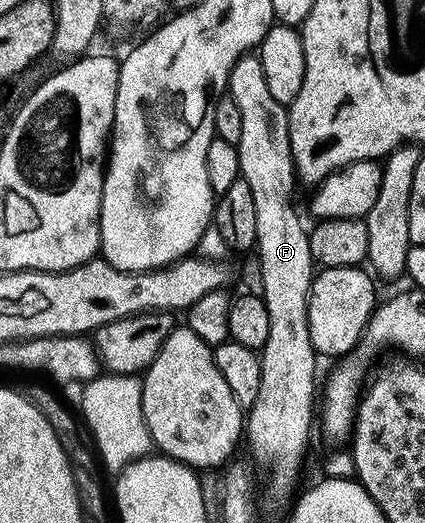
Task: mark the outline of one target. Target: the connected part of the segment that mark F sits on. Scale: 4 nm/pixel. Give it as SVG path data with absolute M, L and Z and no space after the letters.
M248 53L243 55L233 65L229 73L227 82L227 91L229 98L237 101L237 110L241 112L241 141L237 144L239 149L239 174L245 182L249 184L249 190L253 193L253 202L257 213L257 237L255 238L254 250L259 251L259 279L263 282L261 294L265 301L265 309L269 309L269 341L265 341L262 352L259 355L259 364L261 365L261 389L257 393L257 401L249 408L245 415L245 443L251 446L251 455L267 470L267 491L277 499L283 499L290 493L295 485L295 478L299 475L299 466L303 463L303 454L307 451L307 438L311 435L311 413L317 409L317 383L315 387L315 362L317 356L313 349L313 341L309 341L309 313L307 312L307 302L311 292L311 280L317 274L317 264L311 256L311 236L308 228L303 228L303 223L299 220L299 215L295 212L295 203L291 198L295 195L295 183L297 176L295 173L295 162L291 152L291 142L289 141L289 121L287 120L288 108L284 104L277 102L273 93L269 93L269 85L265 85L265 69L261 69L261 61L258 54Z

